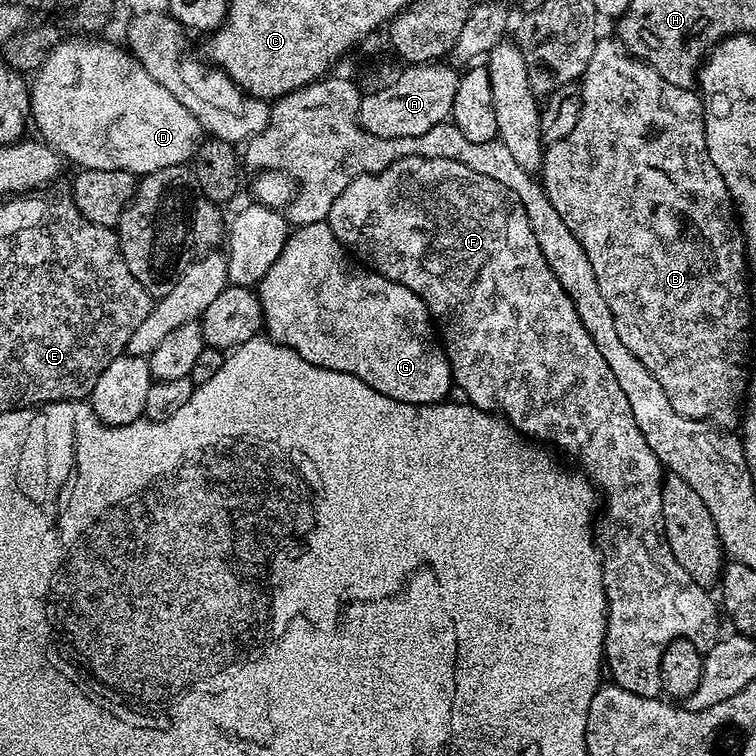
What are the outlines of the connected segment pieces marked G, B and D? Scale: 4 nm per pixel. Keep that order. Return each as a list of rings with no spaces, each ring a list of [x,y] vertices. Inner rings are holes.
[[[319,220],[313,224],[302,224],[295,230],[289,231],[288,240],[285,242],[285,248],[282,250],[281,256],[270,266],[269,272],[258,284],[260,307],[264,309],[267,339],[274,340],[277,344],[286,345],[287,348],[294,350],[299,356],[306,358],[306,362],[310,362],[314,366],[350,374],[354,378],[366,382],[366,386],[378,390],[378,394],[386,394],[386,398],[394,398],[398,402],[406,402],[407,404],[438,404],[447,401],[449,399],[448,391],[453,391],[454,388],[452,367],[443,347],[439,343],[432,344],[432,336],[434,340],[434,321],[429,316],[428,308],[422,302],[422,298],[418,298],[418,294],[414,294],[414,290],[399,285],[398,282],[393,280],[387,280],[382,274],[373,272],[367,267],[359,266],[360,268],[355,268],[352,263],[354,263],[353,257],[349,255],[344,245],[332,233],[330,226],[325,221]]]
[[[601,35],[597,39],[594,46],[594,54],[590,54],[590,62],[586,62],[586,70],[578,81],[580,113],[578,114],[578,122],[574,122],[574,130],[570,130],[570,134],[566,134],[560,140],[551,141],[544,149],[544,163],[542,165],[544,193],[550,198],[554,210],[558,210],[558,218],[562,218],[562,222],[566,222],[570,234],[574,234],[574,238],[578,238],[578,242],[582,246],[586,258],[590,258],[590,266],[594,266],[594,278],[598,278],[598,290],[602,290],[602,298],[606,298],[606,306],[610,306],[610,314],[614,314],[614,330],[618,330],[618,338],[622,338],[623,344],[626,345],[626,350],[630,350],[630,354],[634,354],[634,358],[638,358],[638,362],[642,362],[642,366],[646,366],[646,370],[650,370],[650,374],[654,374],[654,378],[658,378],[662,390],[666,390],[666,398],[670,398],[670,406],[674,406],[674,410],[678,410],[678,414],[689,416],[695,420],[706,420],[709,424],[721,430],[736,430],[742,424],[742,405],[745,403],[748,394],[748,382],[750,379],[750,373],[748,373],[748,355],[752,352],[752,300],[748,297],[748,275],[750,275],[750,269],[746,259],[744,233],[732,202],[732,195],[728,193],[726,182],[722,182],[722,174],[718,174],[718,166],[714,166],[714,162],[710,162],[710,154],[706,150],[704,101],[700,99],[699,95],[692,88],[679,88],[670,82],[666,82],[666,78],[662,78],[662,74],[658,74],[658,70],[651,68],[648,65],[648,61],[639,60],[638,57],[633,56],[620,43],[619,39],[613,38],[611,35],[609,36]],[[647,184],[652,184],[652,193],[649,196],[644,193],[644,187]]]
[[[104,38],[80,39],[84,40],[61,39],[31,77],[30,120],[40,131],[39,139],[60,153],[65,161],[80,164],[76,166],[81,169],[126,170],[141,177],[163,167],[187,165],[202,140],[202,129],[194,114],[162,82],[154,82],[131,51],[100,40]]]

